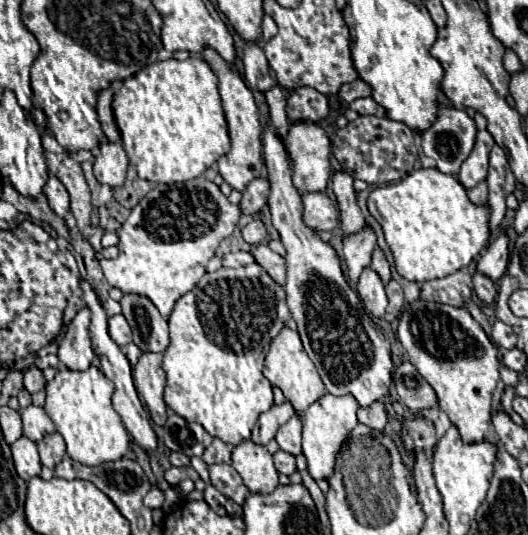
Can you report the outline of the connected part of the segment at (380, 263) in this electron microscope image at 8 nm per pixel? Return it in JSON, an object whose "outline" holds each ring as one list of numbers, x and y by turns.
{"outline":[[378,248,374,250,370,268,374,268,374,272,380,276,380,280,382,280,384,284,388,284,388,282,392,280,392,276,390,276,390,266,388,266,388,262,386,262,386,258,384,258,382,250,378,250]]}

